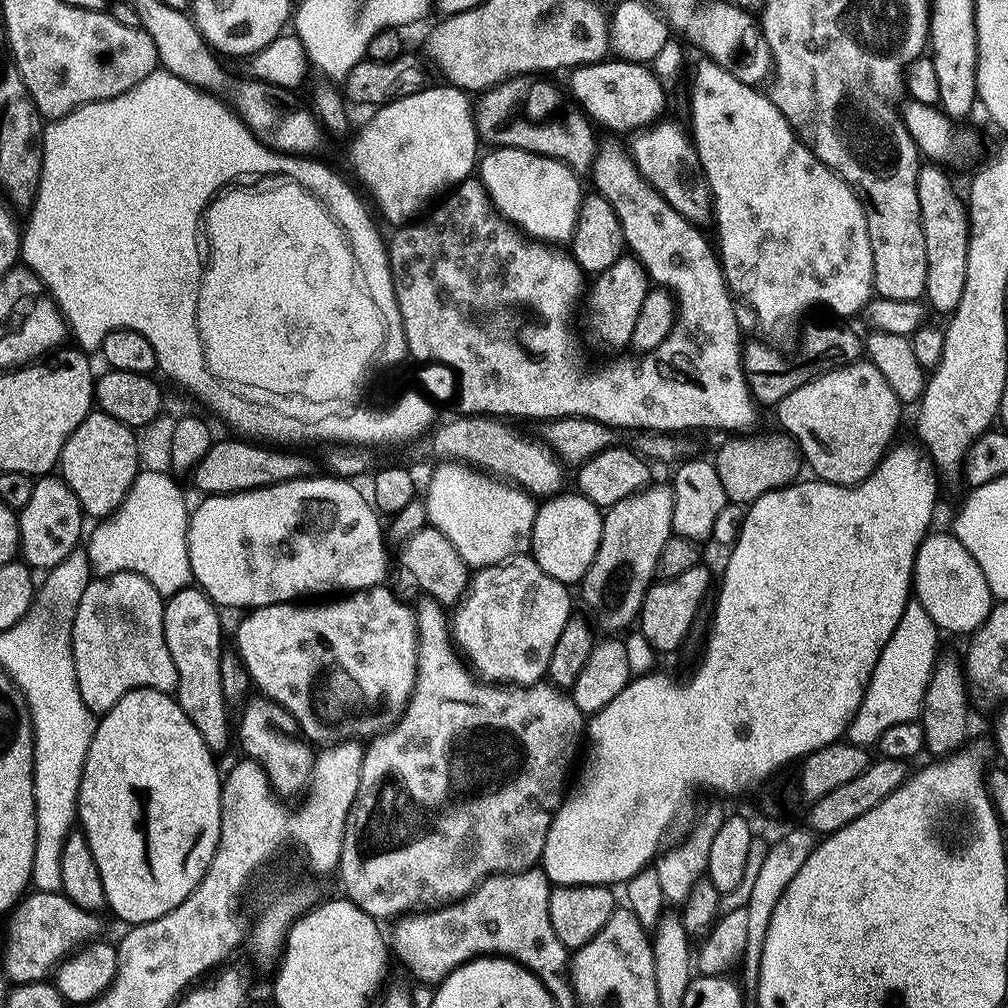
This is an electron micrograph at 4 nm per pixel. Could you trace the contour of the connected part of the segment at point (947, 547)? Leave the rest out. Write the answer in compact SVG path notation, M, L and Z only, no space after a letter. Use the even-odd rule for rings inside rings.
M929 531L918 546L912 567L911 591L941 633L971 634L982 626L982 622L986 622L990 611L986 574L982 574L982 566L974 562L974 554L970 554L970 550L966 550L966 546L962 546L962 542L951 531L936 531Z

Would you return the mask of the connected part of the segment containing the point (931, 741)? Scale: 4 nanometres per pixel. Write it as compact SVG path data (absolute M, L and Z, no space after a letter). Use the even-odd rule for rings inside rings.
M941 651L937 655L935 666L932 667L924 705L918 717L920 725L924 727L924 746L927 755L930 754L929 757L951 756L969 743L968 696L970 697L970 685L961 657L956 657L952 652Z

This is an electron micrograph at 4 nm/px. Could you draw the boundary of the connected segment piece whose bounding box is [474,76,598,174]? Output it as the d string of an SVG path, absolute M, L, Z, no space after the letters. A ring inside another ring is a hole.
M513 76L511 80L503 80L502 83L489 88L487 92L479 93L474 104L477 137L483 143L485 140L488 146L530 150L534 154L542 154L546 158L562 162L570 171L577 174L591 173L598 147L598 135L596 136L595 132L597 129L593 121L580 110L568 112L565 116L556 114L543 120L529 119L522 111L529 85L525 77Z

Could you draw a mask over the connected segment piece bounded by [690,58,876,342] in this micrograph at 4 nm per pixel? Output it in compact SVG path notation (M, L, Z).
M700 58L696 69L692 72L692 128L690 127L690 137L696 147L701 173L711 192L712 215L714 227L716 226L714 240L718 245L720 264L724 269L728 287L740 300L744 299L752 307L753 314L760 319L761 330L769 336L765 337L772 342L788 340L792 335L795 337L797 335L796 323L799 322L800 315L807 308L829 308L836 316L852 316L855 312L856 315L863 313L864 307L874 296L876 267L872 253L872 239L868 233L868 219L864 213L861 197L833 169L823 164L812 153L812 149L800 139L792 123L780 113L780 108L774 106L774 102L768 99L759 87L738 82L738 78L734 78L734 74L730 74L722 66L718 66L707 58Z

